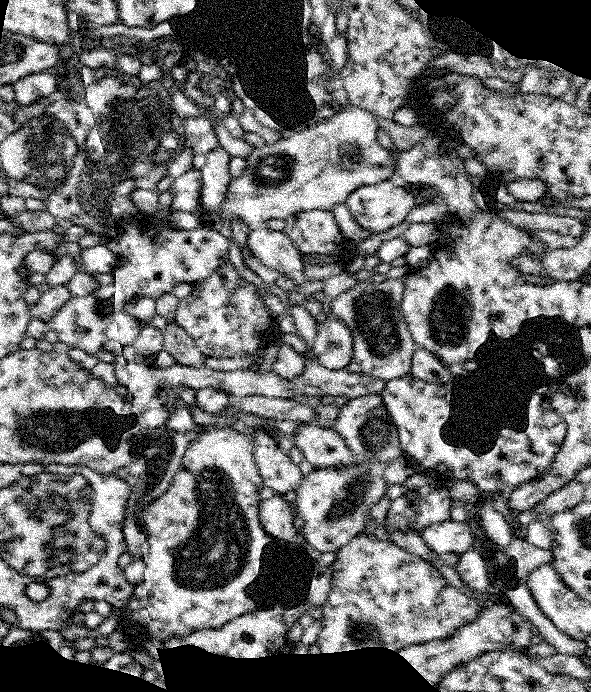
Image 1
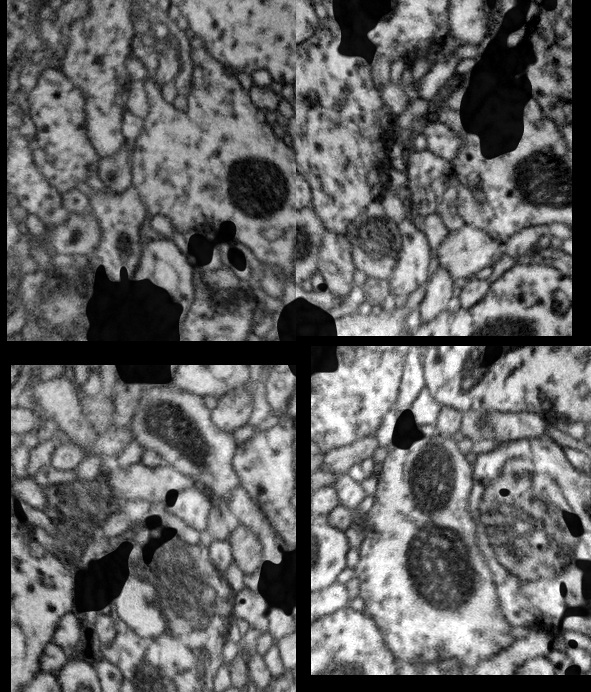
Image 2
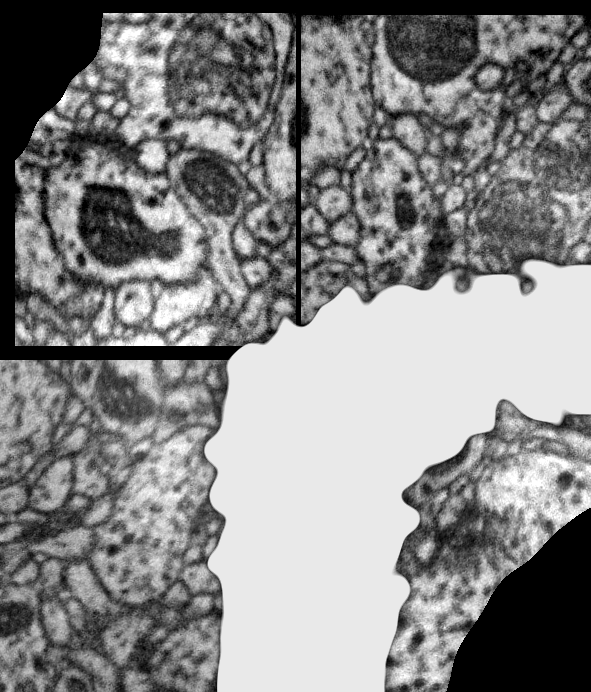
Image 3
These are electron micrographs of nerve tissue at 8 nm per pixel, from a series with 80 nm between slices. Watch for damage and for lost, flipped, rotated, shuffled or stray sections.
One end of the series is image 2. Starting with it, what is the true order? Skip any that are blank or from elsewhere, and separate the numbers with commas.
2, 1, 3

